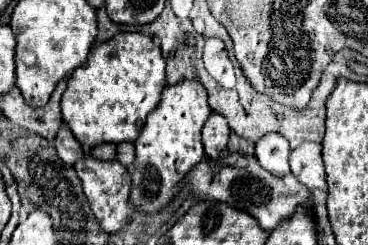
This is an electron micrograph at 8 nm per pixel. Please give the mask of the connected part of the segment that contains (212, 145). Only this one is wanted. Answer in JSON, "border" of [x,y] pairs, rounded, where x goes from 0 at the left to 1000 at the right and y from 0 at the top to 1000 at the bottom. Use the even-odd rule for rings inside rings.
{"border":[[[576,461],[549,527],[549,592],[565,649],[592,649],[614,608],[625,559],[625,518],[603,469]]]}

